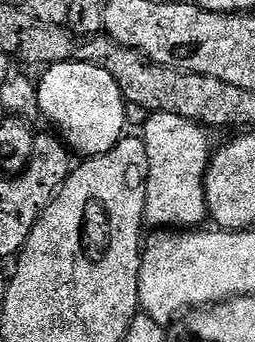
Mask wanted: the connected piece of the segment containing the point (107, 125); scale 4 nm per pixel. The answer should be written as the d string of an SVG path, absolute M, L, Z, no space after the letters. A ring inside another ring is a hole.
M86 63L53 65L42 75L45 76L37 83L42 116L46 120L49 118L58 127L56 130L60 138L76 154L78 151L81 157L102 155L110 151L126 134L127 104L121 96L119 85L115 85L115 77L111 77L107 69L99 69Z

